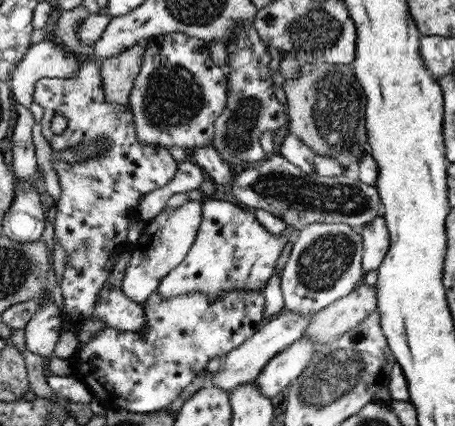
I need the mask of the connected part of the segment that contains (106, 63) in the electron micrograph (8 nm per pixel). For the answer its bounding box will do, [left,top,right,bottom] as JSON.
[100,40,147,105]

